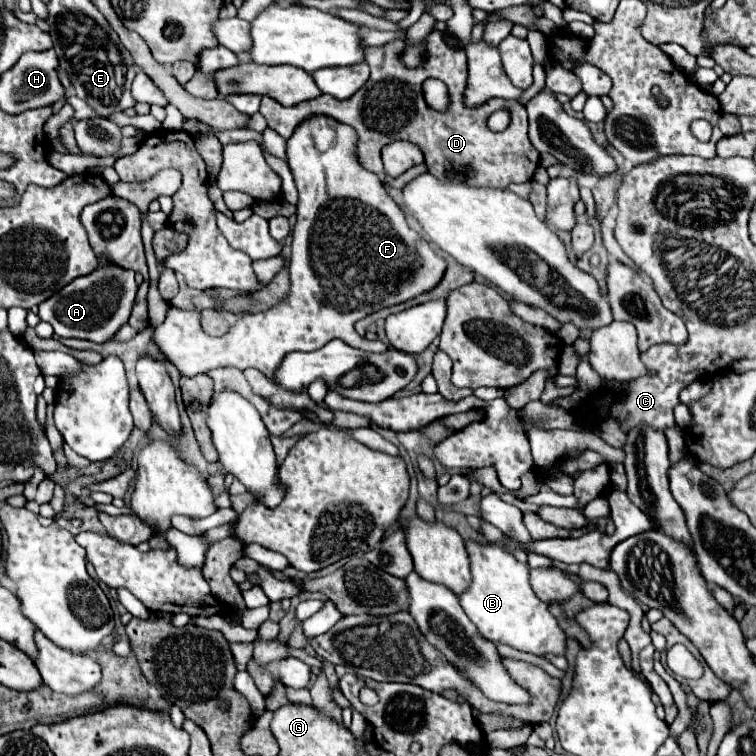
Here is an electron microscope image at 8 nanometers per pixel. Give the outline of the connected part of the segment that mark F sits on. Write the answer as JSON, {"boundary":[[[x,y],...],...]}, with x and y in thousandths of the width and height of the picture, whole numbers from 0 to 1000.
{"boundary":[[[411,153],[403,159],[403,164],[393,167],[388,180],[380,185],[382,222],[396,251],[393,296],[388,302],[382,349],[385,384],[366,405],[343,415],[324,415],[313,421],[306,429],[306,437],[292,447],[282,447],[269,439],[266,423],[258,421],[258,413],[263,410],[245,413],[226,405],[218,426],[208,431],[202,450],[242,497],[258,497],[269,489],[290,484],[311,484],[319,489],[340,487],[356,503],[364,503],[364,492],[382,466],[422,463],[443,447],[483,466],[509,466],[512,458],[507,452],[488,452],[470,439],[467,429],[499,410],[562,389],[583,373],[591,347],[575,336],[573,325],[554,307],[541,302],[536,283],[522,265],[515,262],[501,233],[472,217],[472,206],[467,201],[470,190],[470,172],[435,153]]]}

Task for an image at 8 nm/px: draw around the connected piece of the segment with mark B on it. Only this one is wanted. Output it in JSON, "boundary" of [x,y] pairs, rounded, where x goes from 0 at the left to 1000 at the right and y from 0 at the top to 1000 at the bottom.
{"boundary":[[[615,714],[615,725],[623,741],[623,772],[620,778],[607,788],[610,804],[620,815],[620,820],[631,828],[631,833],[649,849],[665,849],[684,860],[700,862],[700,865],[745,865],[747,860],[747,836],[739,831],[737,820],[724,807],[724,799],[710,794],[708,783],[700,775],[700,749],[694,743],[681,741],[671,728],[665,728],[657,720],[636,720],[628,714]]]}

